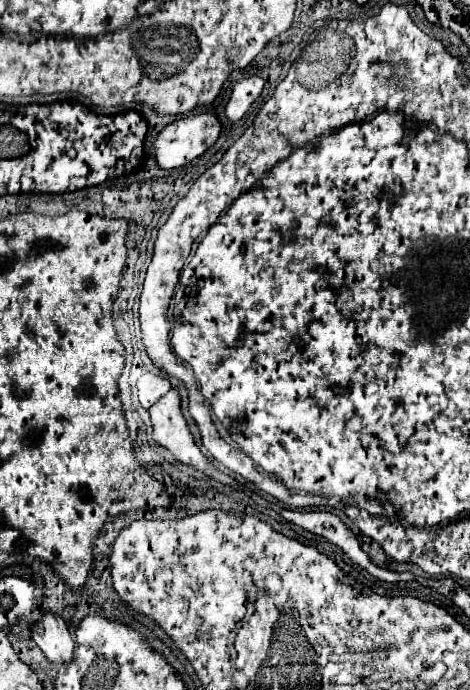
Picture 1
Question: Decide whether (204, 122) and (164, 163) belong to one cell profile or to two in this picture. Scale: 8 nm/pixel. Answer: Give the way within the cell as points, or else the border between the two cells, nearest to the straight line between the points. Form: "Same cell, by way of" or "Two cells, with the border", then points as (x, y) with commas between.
Same cell, by way of (182, 138)

